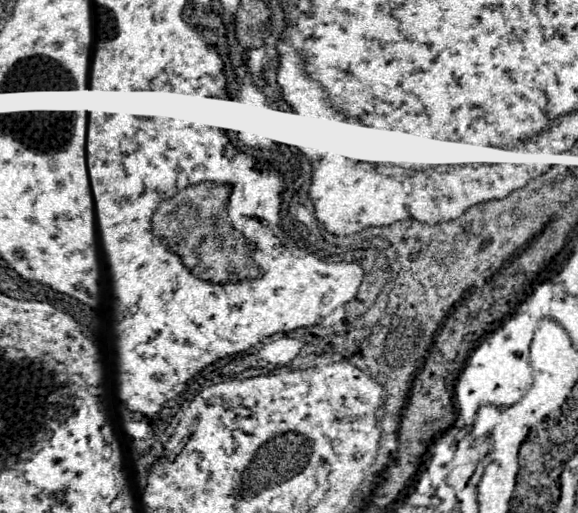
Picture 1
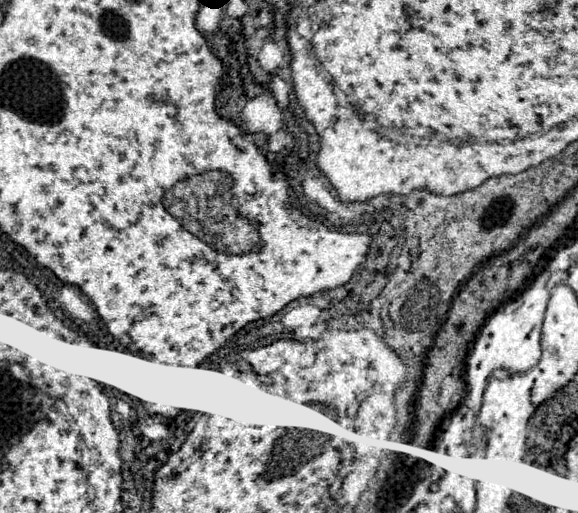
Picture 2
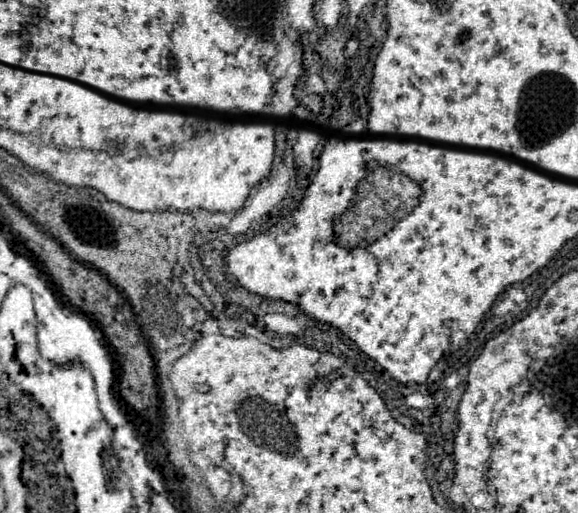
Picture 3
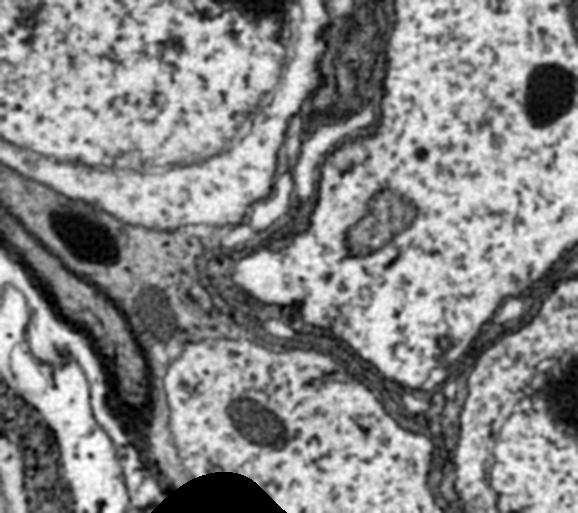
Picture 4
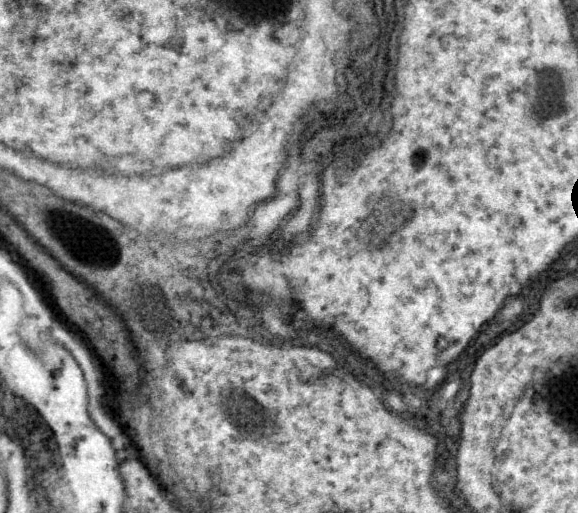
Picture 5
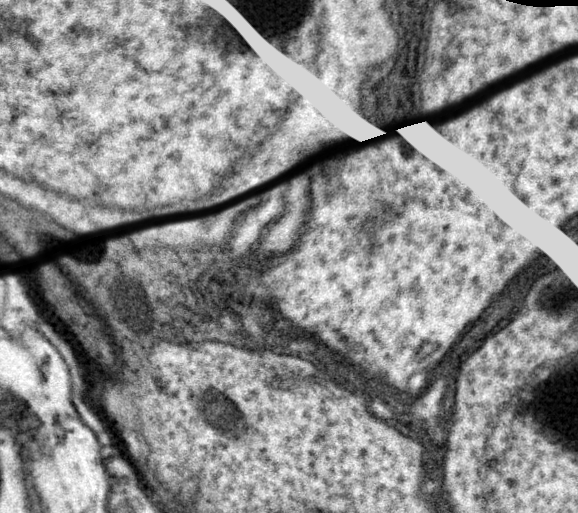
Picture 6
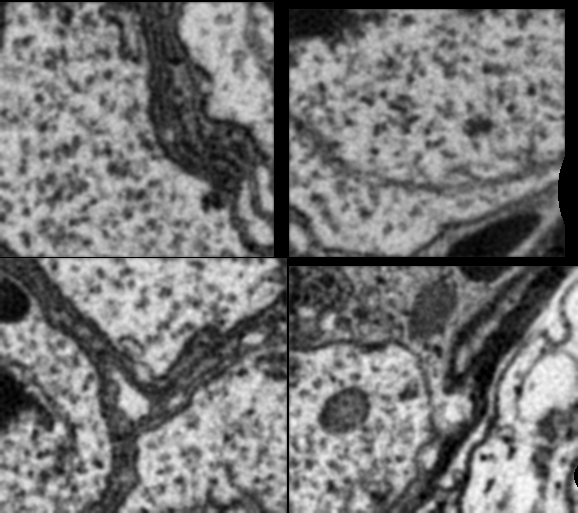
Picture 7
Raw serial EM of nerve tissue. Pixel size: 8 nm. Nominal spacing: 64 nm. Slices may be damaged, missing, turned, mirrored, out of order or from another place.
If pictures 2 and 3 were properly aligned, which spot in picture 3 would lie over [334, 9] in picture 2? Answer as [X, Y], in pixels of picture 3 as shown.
[245, 54]

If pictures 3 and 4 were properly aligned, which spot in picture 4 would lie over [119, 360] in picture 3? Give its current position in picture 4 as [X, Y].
[117, 369]

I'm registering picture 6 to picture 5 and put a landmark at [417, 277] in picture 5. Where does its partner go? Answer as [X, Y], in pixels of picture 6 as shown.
[403, 279]

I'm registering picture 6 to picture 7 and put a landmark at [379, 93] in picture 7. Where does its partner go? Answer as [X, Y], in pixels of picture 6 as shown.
[180, 113]

